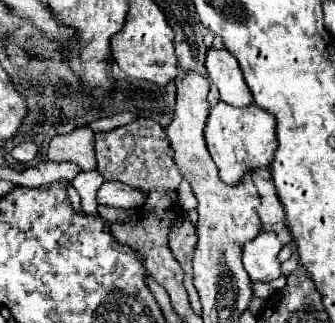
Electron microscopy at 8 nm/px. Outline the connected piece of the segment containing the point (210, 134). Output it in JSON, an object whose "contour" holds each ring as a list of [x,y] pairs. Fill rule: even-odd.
{"contour":[[[218,101],[214,107],[210,107],[204,139],[222,181],[234,185],[246,171],[270,165],[276,153],[276,119],[272,113],[266,113],[254,103],[246,107],[232,107],[224,101]]]}

